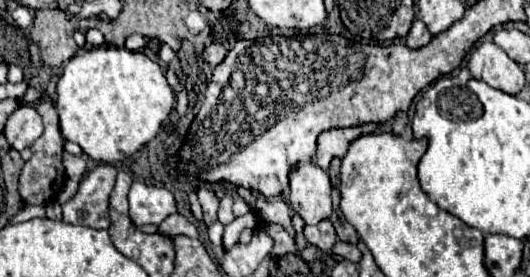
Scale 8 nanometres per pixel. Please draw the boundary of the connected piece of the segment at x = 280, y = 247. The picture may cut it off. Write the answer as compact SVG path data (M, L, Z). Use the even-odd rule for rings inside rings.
M299 215L293 217L293 227L295 227L295 233L297 233L297 237L294 238L281 225L273 225L273 223L267 223L265 225L265 231L275 241L275 245L273 245L271 251L271 257L281 257L287 253L299 253L301 249L307 247L307 241L303 237L305 223L303 223L303 219Z

